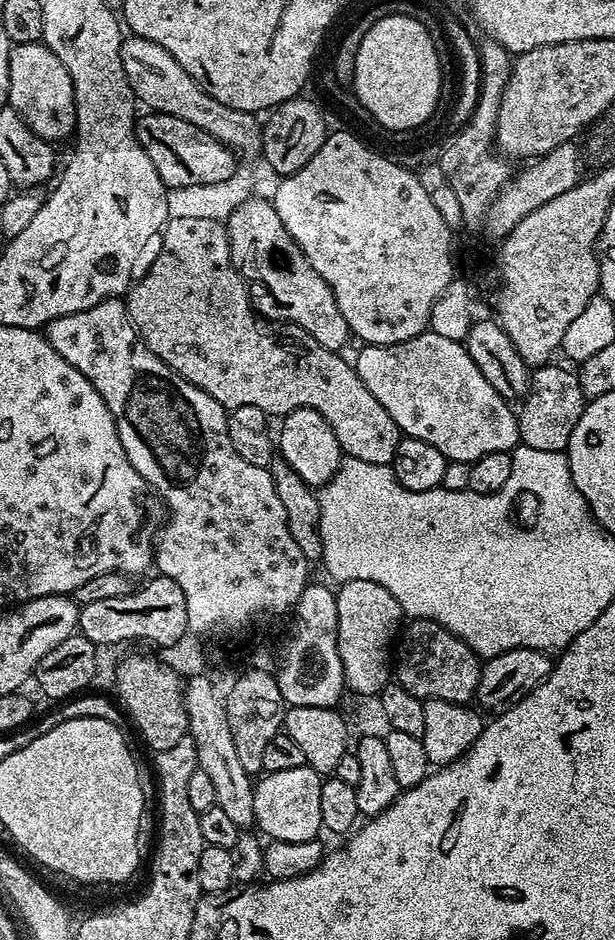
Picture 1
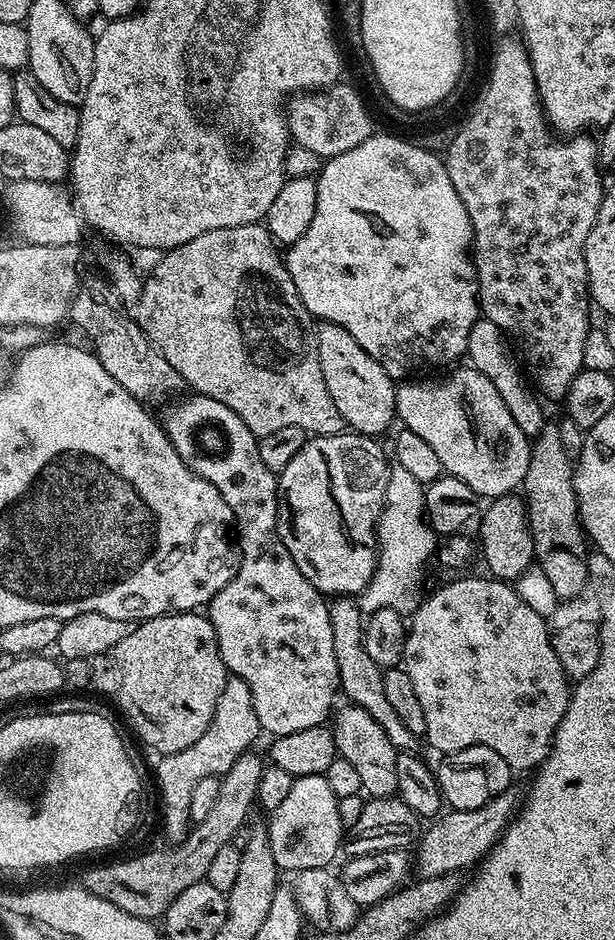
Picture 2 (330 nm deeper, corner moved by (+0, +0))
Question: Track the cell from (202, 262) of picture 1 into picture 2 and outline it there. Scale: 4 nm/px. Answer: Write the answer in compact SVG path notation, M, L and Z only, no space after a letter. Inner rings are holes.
M263 223L206 230L206 234L167 249L161 256L152 273L143 277L134 319L193 393L230 406L257 438L286 426L298 426L318 436L338 436L345 431L342 414L338 414L338 406L326 390L326 378L322 378L317 321L298 298L281 249Z

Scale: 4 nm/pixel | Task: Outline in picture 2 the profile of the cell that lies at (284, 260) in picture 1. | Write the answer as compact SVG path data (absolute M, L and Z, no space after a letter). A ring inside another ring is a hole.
M321 323L316 329L318 338L318 362L322 362L322 378L326 378L326 390L330 390L330 398L334 398L334 406L338 406L338 414L342 414L345 425L351 431L362 435L380 438L380 435L397 419L396 389L393 377L379 364L354 337L346 334L342 326Z

